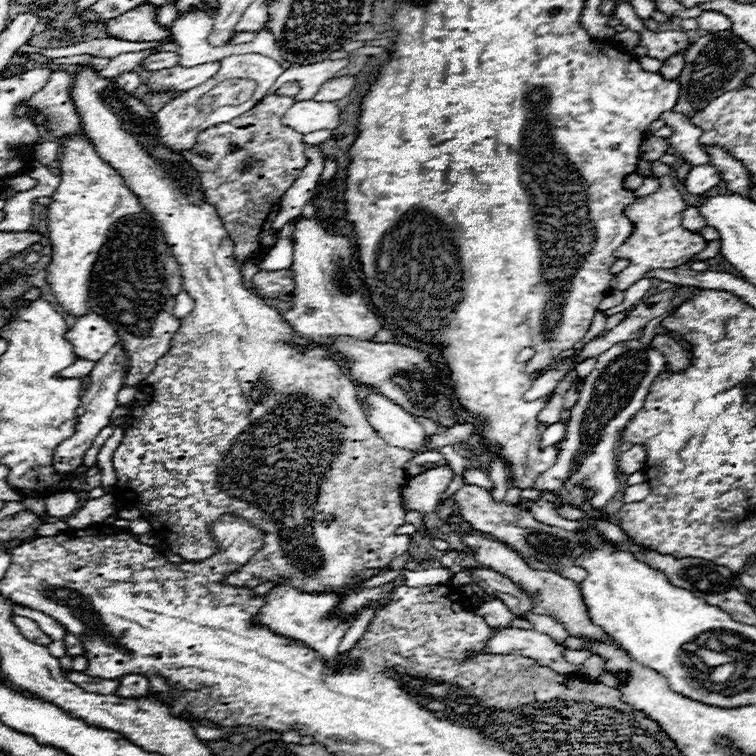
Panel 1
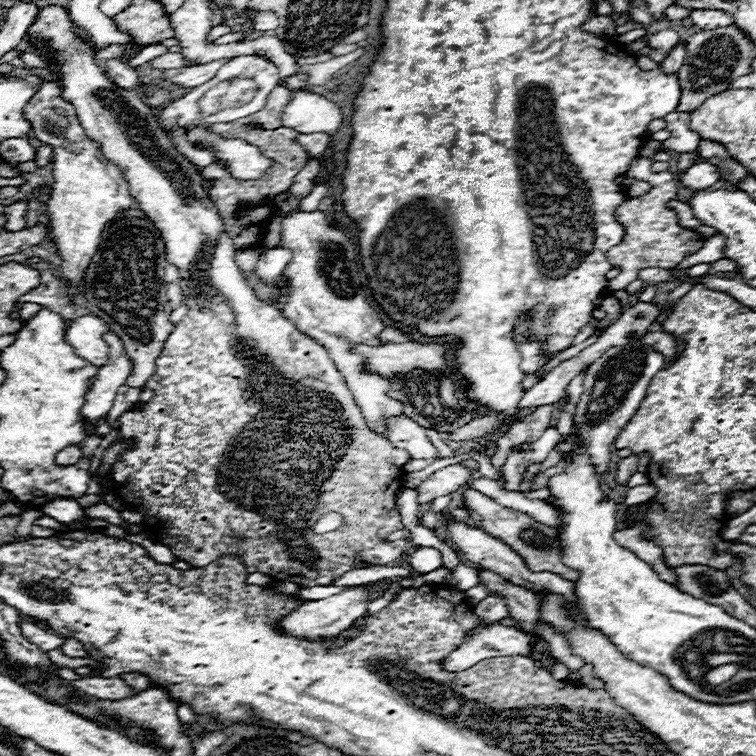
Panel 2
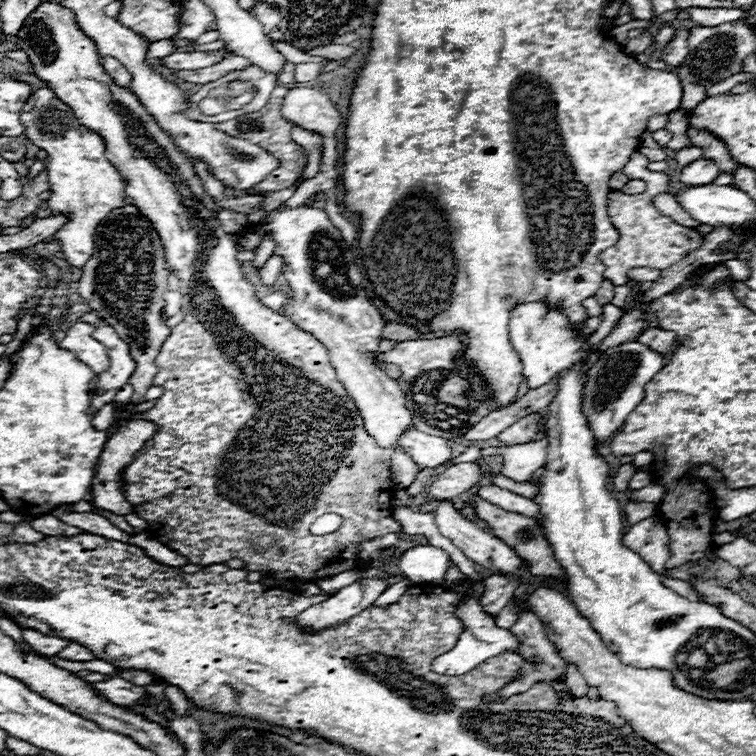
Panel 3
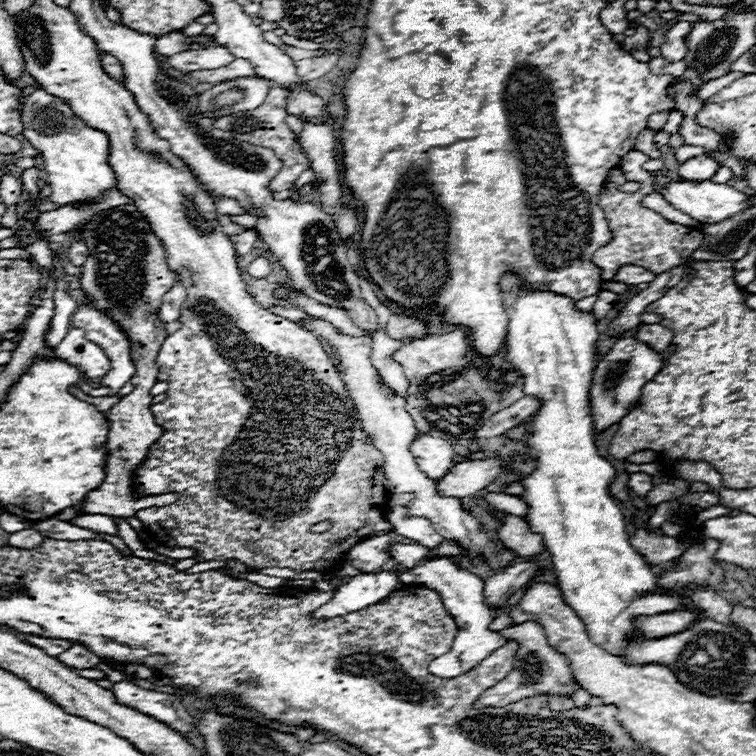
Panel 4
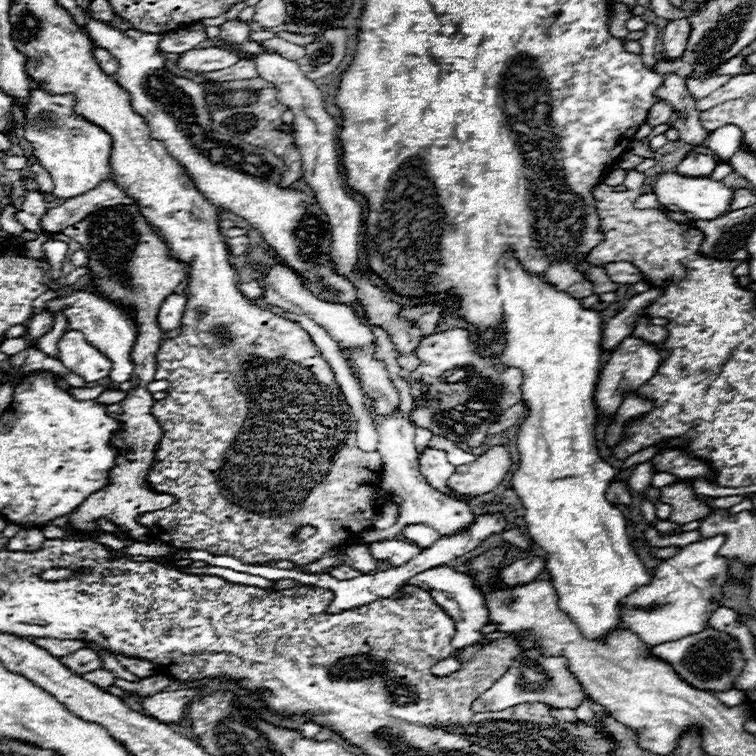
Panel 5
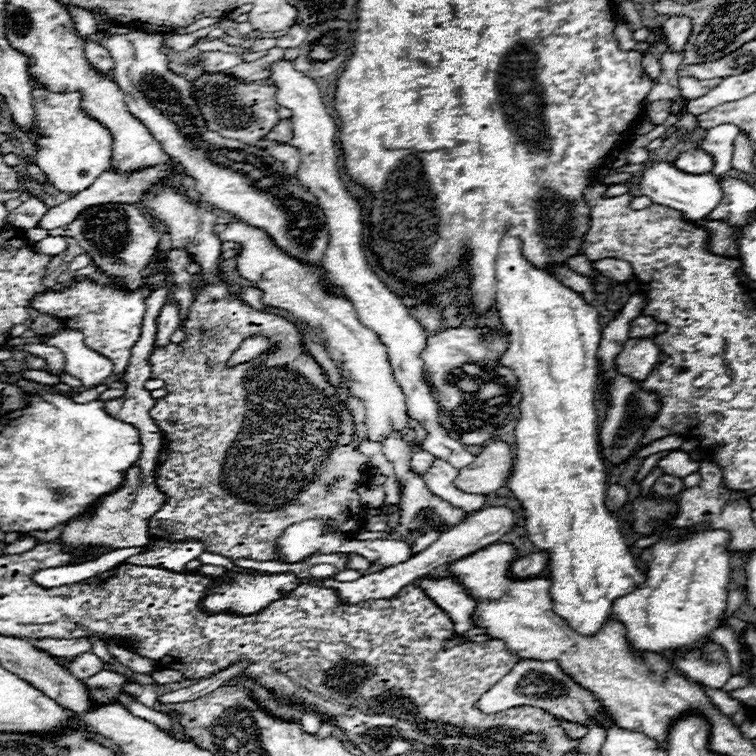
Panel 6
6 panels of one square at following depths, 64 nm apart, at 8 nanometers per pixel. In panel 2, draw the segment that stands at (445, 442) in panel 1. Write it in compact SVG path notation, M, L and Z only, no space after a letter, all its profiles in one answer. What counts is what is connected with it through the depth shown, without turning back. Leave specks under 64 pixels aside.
M488 414L488 416L484 416L484 418L478 418L478 420L472 420L472 422L464 424L464 428L454 430L452 434L448 434L448 440L462 442L462 440L480 438L480 436L484 436L484 434L496 432L502 422L504 422L504 414Z

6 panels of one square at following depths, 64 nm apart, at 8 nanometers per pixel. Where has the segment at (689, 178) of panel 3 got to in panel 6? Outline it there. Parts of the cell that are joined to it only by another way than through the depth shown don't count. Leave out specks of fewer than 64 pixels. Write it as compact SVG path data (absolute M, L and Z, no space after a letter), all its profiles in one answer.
M688 150L680 154L674 166L688 174L710 174L714 168L714 158L704 150Z

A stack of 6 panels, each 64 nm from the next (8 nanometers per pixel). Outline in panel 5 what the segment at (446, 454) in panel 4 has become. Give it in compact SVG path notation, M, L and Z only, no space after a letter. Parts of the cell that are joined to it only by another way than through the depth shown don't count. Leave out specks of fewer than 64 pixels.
M426 448L422 454L418 454L418 462L420 462L420 472L424 474L424 478L440 492L450 494L450 490L446 488L446 480L448 476L452 476L454 466L448 462L446 452L436 448Z

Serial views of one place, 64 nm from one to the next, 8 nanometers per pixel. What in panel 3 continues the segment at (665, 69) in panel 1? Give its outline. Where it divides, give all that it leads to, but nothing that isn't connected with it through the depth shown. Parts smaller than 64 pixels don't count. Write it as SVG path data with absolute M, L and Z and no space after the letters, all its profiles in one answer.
M676 30L676 36L674 40L666 46L664 54L662 54L662 60L670 66L680 66L684 62L684 58L688 56L688 44L686 44L686 38L688 38L688 32L686 30Z

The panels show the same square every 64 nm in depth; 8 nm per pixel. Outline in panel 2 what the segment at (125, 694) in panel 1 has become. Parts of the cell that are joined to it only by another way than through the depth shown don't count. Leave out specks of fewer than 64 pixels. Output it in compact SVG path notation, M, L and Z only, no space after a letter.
M128 674L128 676L122 676L122 680L130 686L130 688L134 688L134 692L142 692L142 690L146 690L148 686L150 686L150 680L148 680L148 676L140 676L140 674Z

